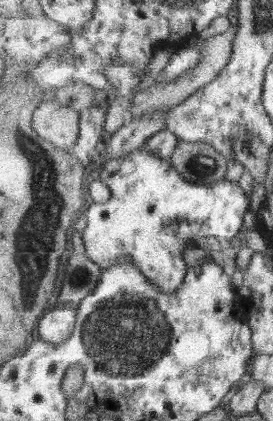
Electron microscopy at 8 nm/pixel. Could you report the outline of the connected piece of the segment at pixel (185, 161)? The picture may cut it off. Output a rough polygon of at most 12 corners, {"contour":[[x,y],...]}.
{"contour":[[179,140],[171,166],[195,184],[216,187],[227,160],[208,143]]}

